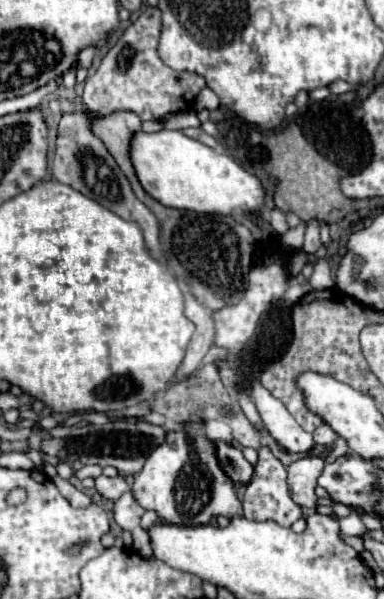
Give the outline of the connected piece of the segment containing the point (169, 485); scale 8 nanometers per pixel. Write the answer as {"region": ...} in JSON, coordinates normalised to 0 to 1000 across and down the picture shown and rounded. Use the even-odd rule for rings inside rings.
{"region":[[[497,699],[461,716],[435,720],[430,736],[398,750],[372,783],[352,790],[346,826],[367,846],[398,850],[419,866],[451,876],[539,876],[549,863],[633,860],[617,813],[602,796],[576,783],[565,766],[565,743],[539,730],[534,710]]]}

